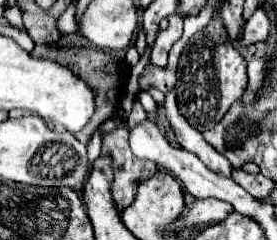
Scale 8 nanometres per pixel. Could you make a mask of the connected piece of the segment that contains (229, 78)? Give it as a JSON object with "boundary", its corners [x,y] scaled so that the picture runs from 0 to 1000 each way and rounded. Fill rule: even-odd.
{"boundary":[[[765,83],[729,142],[700,150],[700,175],[679,175],[650,258],[643,258],[643,342],[635,342],[635,408],[650,475],[679,500],[686,525],[715,542],[751,542],[780,525],[830,442],[866,417],[874,383],[888,375],[888,250],[881,233],[830,192],[823,150],[794,83]],[[736,142],[736,150],[729,150]],[[729,150],[729,167],[715,167]]]}

